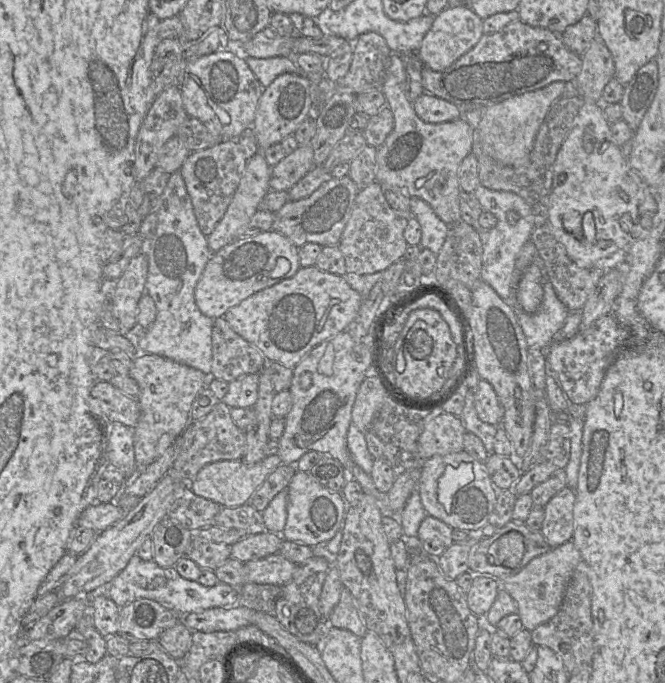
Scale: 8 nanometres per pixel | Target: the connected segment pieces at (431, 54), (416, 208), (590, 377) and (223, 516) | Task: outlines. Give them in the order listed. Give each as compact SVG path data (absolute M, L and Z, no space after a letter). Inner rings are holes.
M466 5L447 7L435 16L417 51L417 56L424 66L434 71L443 71L472 49L483 35L483 19L471 7Z
M411 197L410 211L422 229L420 246L437 255L446 239L450 226L443 222L424 200Z
M612 314L605 315L590 327L544 349L546 373L554 378L572 406L585 406L598 393L607 369L627 348L637 346L632 332Z
M249 502L238 507L223 507L214 518L214 526L236 529L243 536L266 531L262 512L256 510Z

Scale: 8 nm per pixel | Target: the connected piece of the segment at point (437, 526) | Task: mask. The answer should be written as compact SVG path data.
M426 515L418 529L420 550L430 557L439 557L454 543L452 532L453 529L443 521Z

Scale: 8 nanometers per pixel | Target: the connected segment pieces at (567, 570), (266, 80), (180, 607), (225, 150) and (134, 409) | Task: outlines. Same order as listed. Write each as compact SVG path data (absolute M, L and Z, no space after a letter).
M569 541L535 557L517 574L498 580L501 589L516 601L517 614L524 629L532 631L558 613L572 574L581 560L580 552L573 542Z
M246 56L244 60L263 88L268 87L279 75L285 73L306 75L294 63L292 57L254 58Z
M135 554L127 566L106 584L104 596L112 599L120 608L138 599L151 599L180 615L216 607L240 606L238 588L220 582L213 587L203 586L197 581L181 577L175 567L160 567L154 561L144 561L138 554Z
M223 140L186 158L180 173L191 198L201 232L208 236L224 216L239 185L248 160L234 140Z
M96 381L90 391L89 406L97 418L134 428L141 411L137 399L130 397L109 381Z

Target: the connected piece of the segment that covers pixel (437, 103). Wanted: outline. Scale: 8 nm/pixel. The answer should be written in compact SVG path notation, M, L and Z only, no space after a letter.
M424 92L414 102L413 107L418 117L428 123L451 122L460 118L460 107Z

